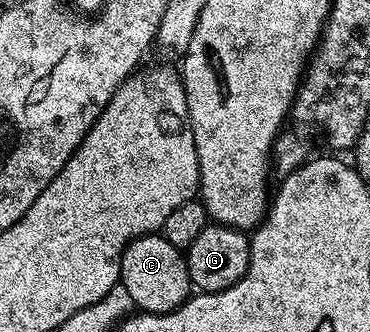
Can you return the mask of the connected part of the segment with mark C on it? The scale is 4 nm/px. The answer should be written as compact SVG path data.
M161 233L133 238L122 254L120 283L128 290L133 305L147 314L167 314L185 304L191 297L192 287L183 251L178 250Z

